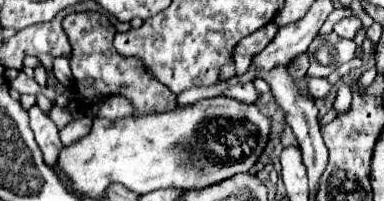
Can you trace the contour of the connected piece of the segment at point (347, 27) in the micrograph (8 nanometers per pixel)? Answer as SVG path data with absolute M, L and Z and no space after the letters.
M347 18L347 20L337 22L333 30L335 30L341 38L349 38L349 40L353 40L353 38L357 36L359 28L361 28L361 20L359 20L359 18Z

